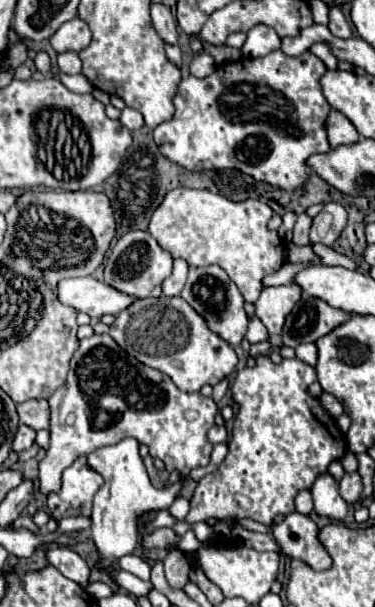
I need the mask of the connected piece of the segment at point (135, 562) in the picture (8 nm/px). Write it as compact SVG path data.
M128 554L128 556L124 556L124 560L118 562L118 566L120 566L122 570L132 572L134 576L138 576L138 578L142 578L142 580L150 580L150 566L148 566L148 562L146 562L144 558L140 558L140 556Z

